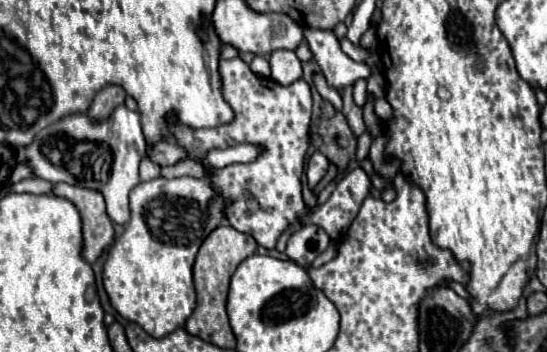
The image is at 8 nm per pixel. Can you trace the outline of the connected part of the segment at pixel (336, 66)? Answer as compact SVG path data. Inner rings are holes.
M309 29L305 33L305 39L329 87L341 91L343 87L353 85L357 79L367 79L372 74L369 65L357 63L341 51L339 41L333 35L333 31Z

